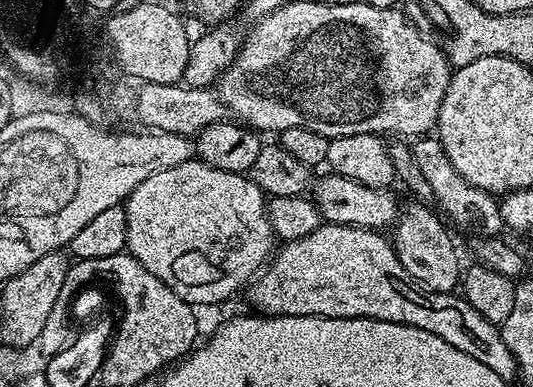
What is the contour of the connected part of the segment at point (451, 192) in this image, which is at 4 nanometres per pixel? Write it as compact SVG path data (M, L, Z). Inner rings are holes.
M426 134L414 139L411 147L420 173L427 178L427 183L431 186L436 207L450 221L453 219L465 232L474 232L474 237L477 238L496 237L502 231L498 197L492 192L479 190L479 186L471 186L471 182L467 182L467 178L463 178L463 174L459 174L459 170L451 166L451 158L447 158L447 150L443 150L443 142L437 139L436 135Z

